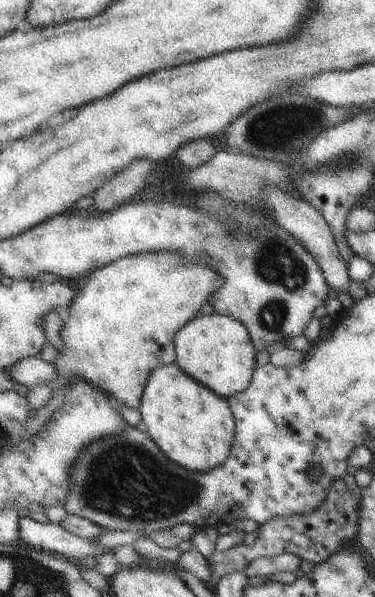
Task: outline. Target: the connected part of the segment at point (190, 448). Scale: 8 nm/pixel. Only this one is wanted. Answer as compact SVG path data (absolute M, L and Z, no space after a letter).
M176 362L152 370L138 409L147 434L171 462L193 472L209 473L229 458L235 421L227 399L193 380Z

